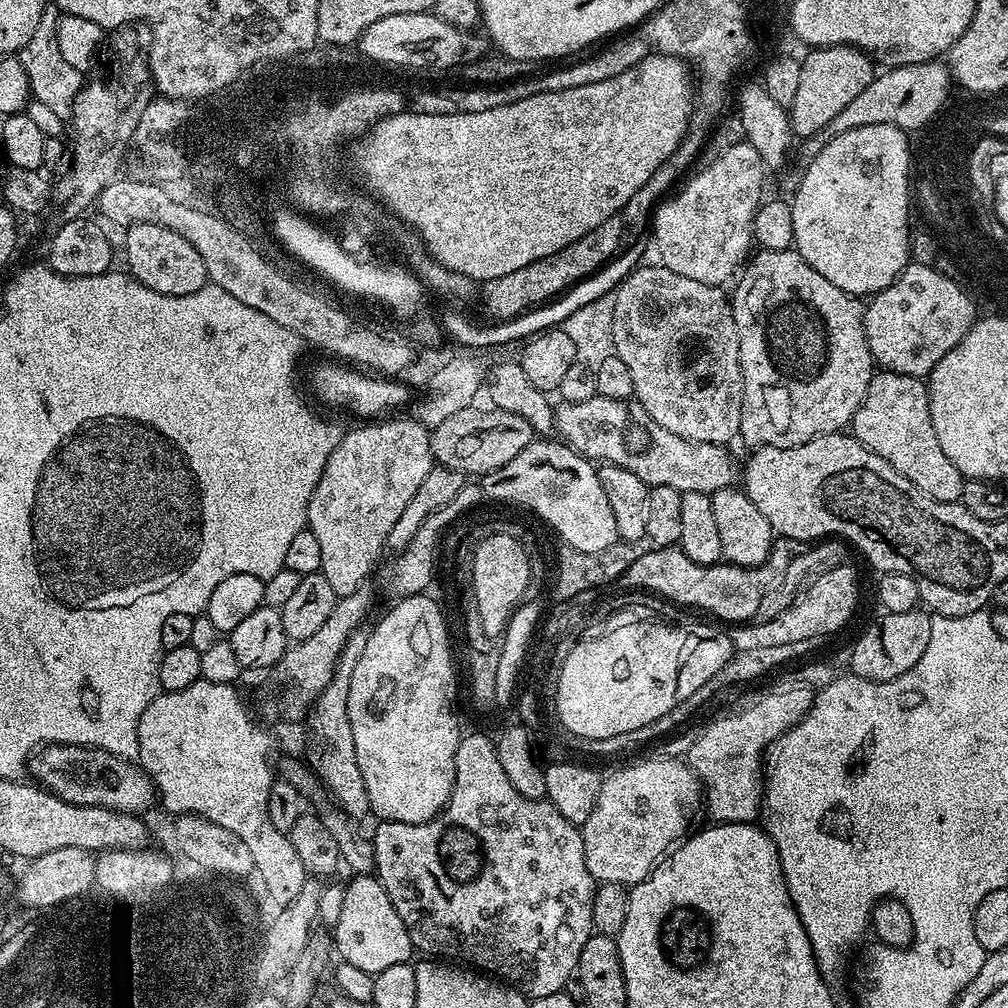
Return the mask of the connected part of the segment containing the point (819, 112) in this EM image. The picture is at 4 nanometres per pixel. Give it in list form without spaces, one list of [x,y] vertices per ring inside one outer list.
[[[835,44],[833,48],[818,48],[809,51],[808,57],[800,60],[798,94],[790,109],[792,131],[803,138],[822,130],[852,101],[870,86],[874,75],[874,61],[867,52],[847,44]]]

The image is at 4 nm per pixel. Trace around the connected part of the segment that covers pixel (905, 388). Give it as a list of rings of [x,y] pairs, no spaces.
[[[887,370],[875,373],[862,406],[852,416],[851,435],[862,446],[876,452],[887,464],[894,466],[902,478],[914,482],[922,494],[938,502],[959,501],[966,477],[946,458],[946,450],[938,442],[934,422],[930,418],[928,385],[921,377],[907,376]]]

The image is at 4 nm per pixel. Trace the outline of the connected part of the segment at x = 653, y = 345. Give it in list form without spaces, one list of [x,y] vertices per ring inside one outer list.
[[[637,266],[619,285],[614,291],[614,354],[626,362],[626,367],[630,370],[630,378],[634,378],[634,399],[637,404],[641,404],[646,410],[646,414],[650,414],[650,418],[654,418],[654,422],[658,422],[658,426],[666,426],[666,430],[670,430],[670,434],[678,434],[682,438],[694,441],[695,444],[718,444],[721,446],[731,445],[731,440],[734,441],[740,434],[740,407],[742,406],[742,398],[744,397],[744,381],[740,379],[740,351],[738,350],[738,330],[734,326],[734,314],[732,313],[731,299],[726,295],[724,296],[725,289],[723,287],[707,284],[706,282],[694,282],[694,278],[682,278],[682,274],[674,274],[674,270],[657,266],[655,268],[645,268]]]

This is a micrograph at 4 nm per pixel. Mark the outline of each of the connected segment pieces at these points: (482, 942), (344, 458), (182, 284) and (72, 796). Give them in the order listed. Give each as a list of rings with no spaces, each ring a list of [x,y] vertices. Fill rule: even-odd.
[[[472,730],[461,735],[458,750],[454,754],[454,766],[456,767],[454,786],[448,805],[440,811],[440,815],[426,821],[425,824],[407,824],[393,820],[377,823],[376,833],[371,833],[370,836],[376,863],[374,875],[386,890],[390,902],[394,902],[394,910],[398,910],[412,939],[413,949],[417,953],[424,952],[420,954],[431,954],[436,958],[451,958],[453,961],[463,962],[481,973],[491,974],[507,982],[526,998],[559,992],[565,987],[564,983],[568,979],[570,981],[573,979],[578,958],[582,954],[582,946],[586,946],[589,936],[593,935],[592,907],[598,884],[593,880],[590,870],[586,870],[584,833],[577,825],[562,818],[562,814],[558,814],[558,810],[547,798],[531,800],[518,790],[514,790],[514,782],[506,778],[506,770],[502,770],[502,762],[498,762],[493,737],[483,736],[480,730]]]
[[[396,418],[368,422],[365,428],[345,431],[340,437],[339,446],[330,454],[326,470],[322,470],[322,478],[318,478],[318,486],[310,498],[306,528],[314,534],[314,538],[318,538],[318,547],[322,549],[320,571],[324,573],[326,582],[334,586],[337,597],[349,596],[365,587],[364,579],[375,570],[394,522],[398,522],[402,510],[406,510],[410,498],[414,498],[418,486],[422,486],[426,474],[430,474],[434,466],[429,429],[415,418],[392,419]]]
[[[130,225],[124,235],[124,252],[128,255],[127,271],[142,286],[150,286],[150,290],[158,290],[158,294],[181,296],[194,294],[194,290],[202,290],[209,283],[206,266],[202,257],[194,250],[194,246],[165,226]]]
[[[49,744],[41,747],[31,757],[30,772],[31,768],[33,774],[37,776],[35,779],[43,787],[71,804],[98,806],[99,808],[109,808],[110,810],[133,814],[144,814],[144,811],[151,806],[152,800],[154,804],[153,782],[139,763],[123,756],[116,756],[112,752],[107,752],[101,748],[87,748],[85,744]]]

